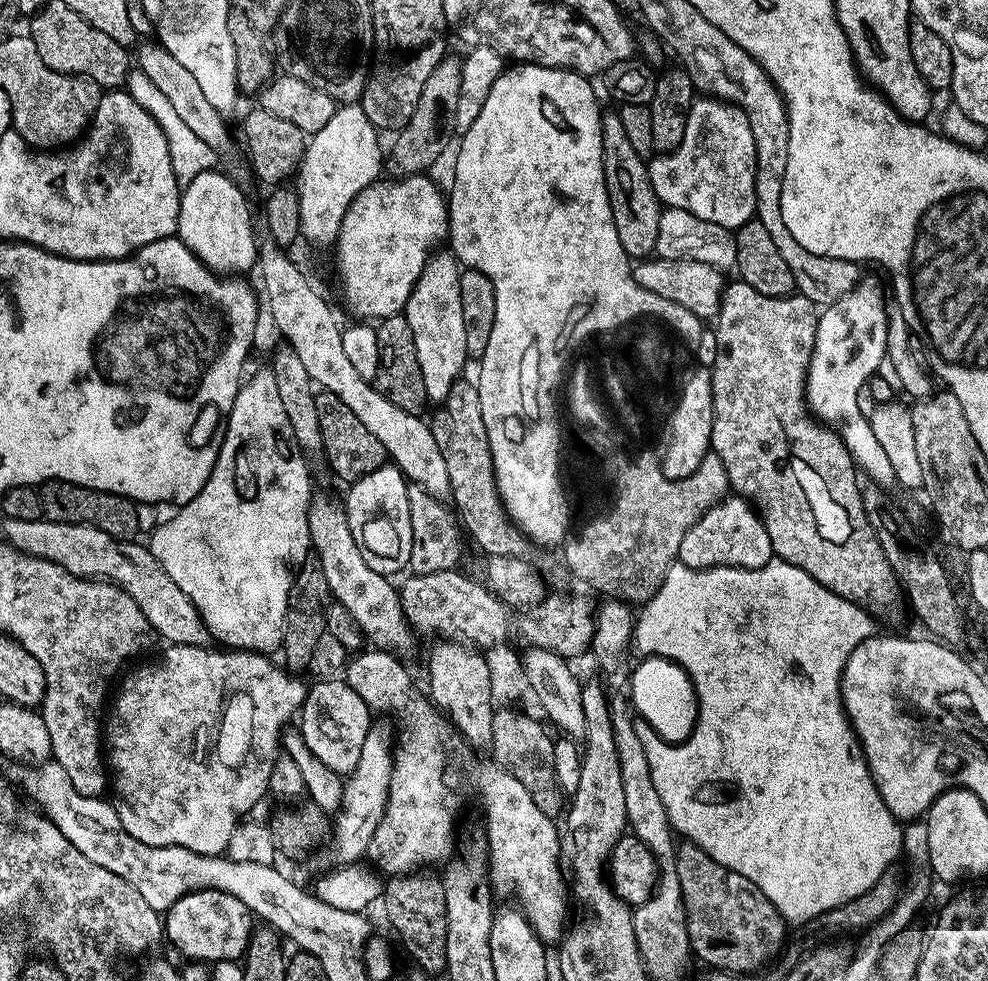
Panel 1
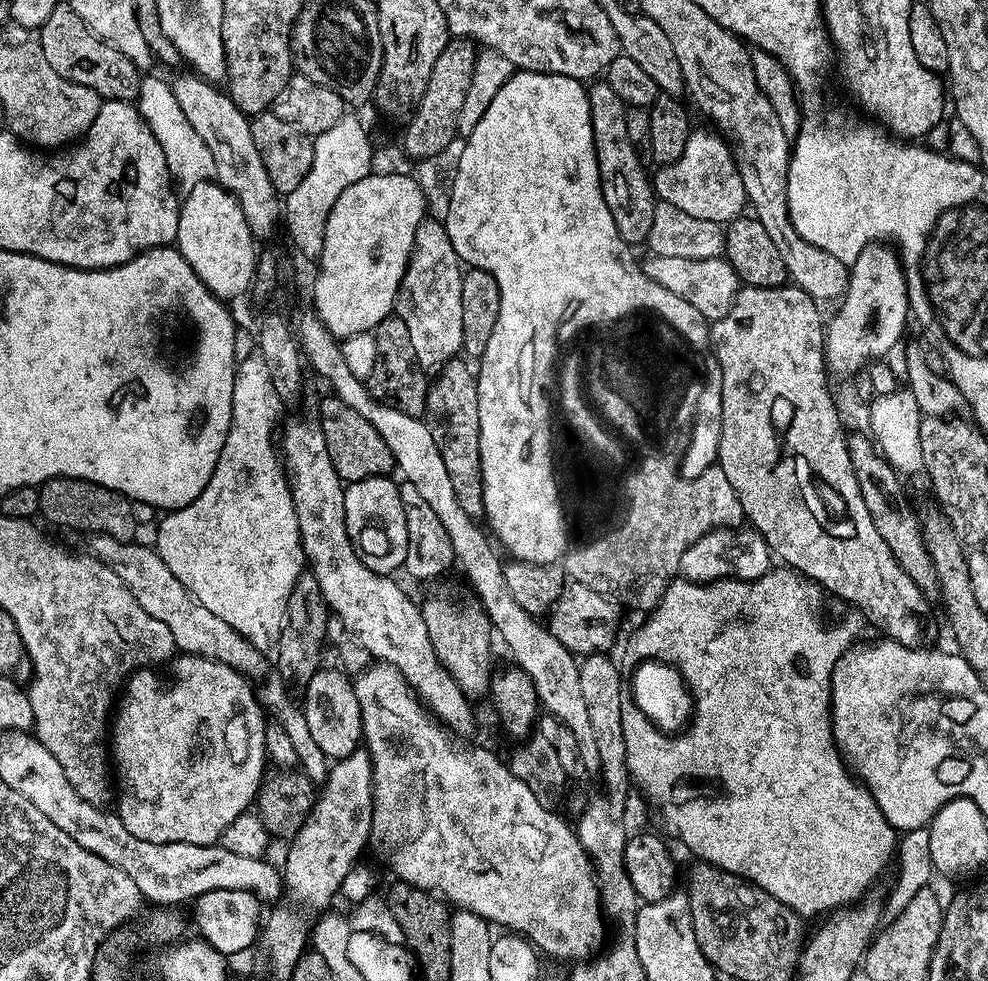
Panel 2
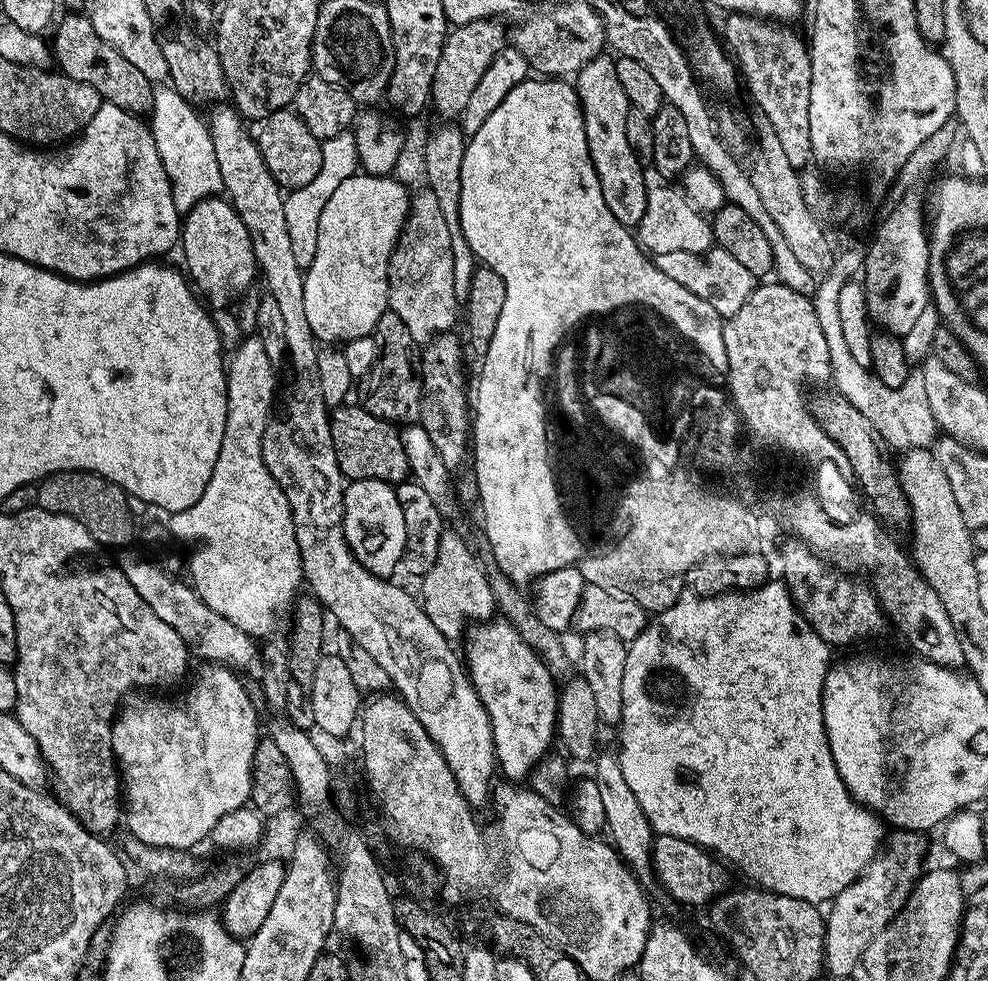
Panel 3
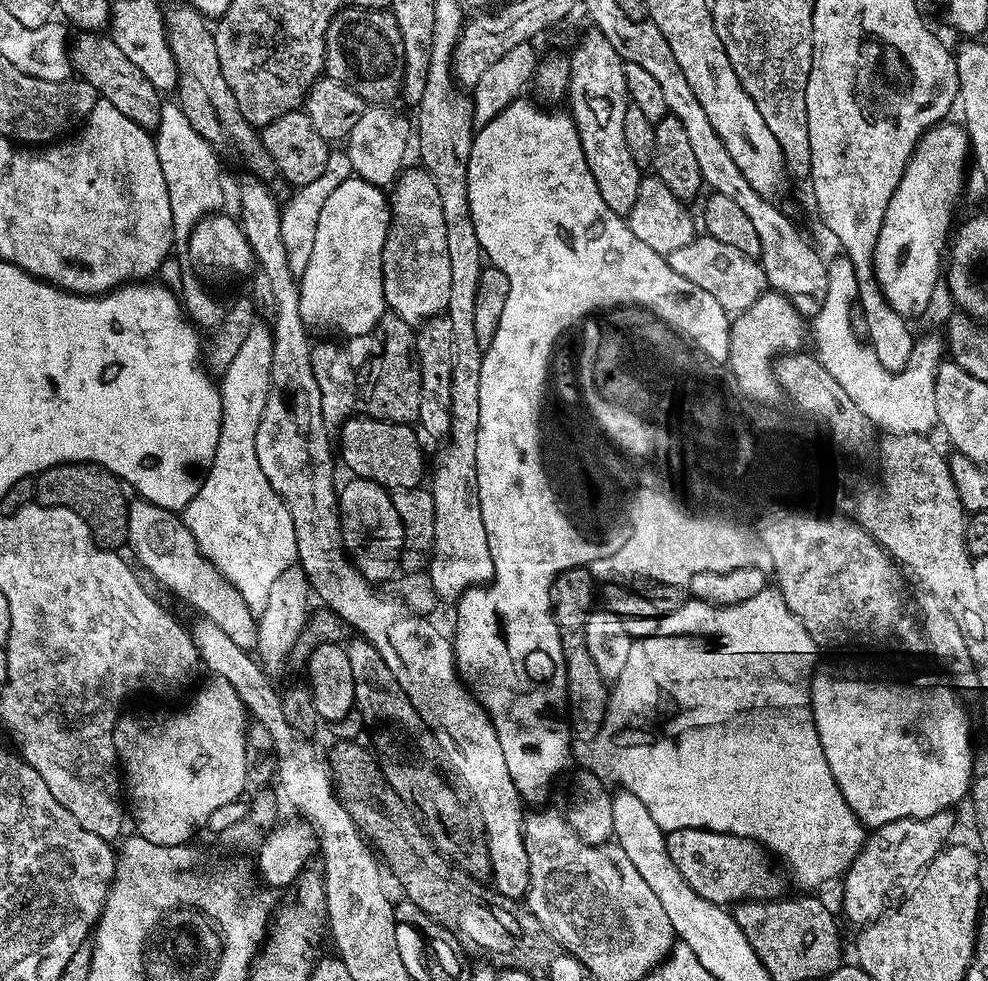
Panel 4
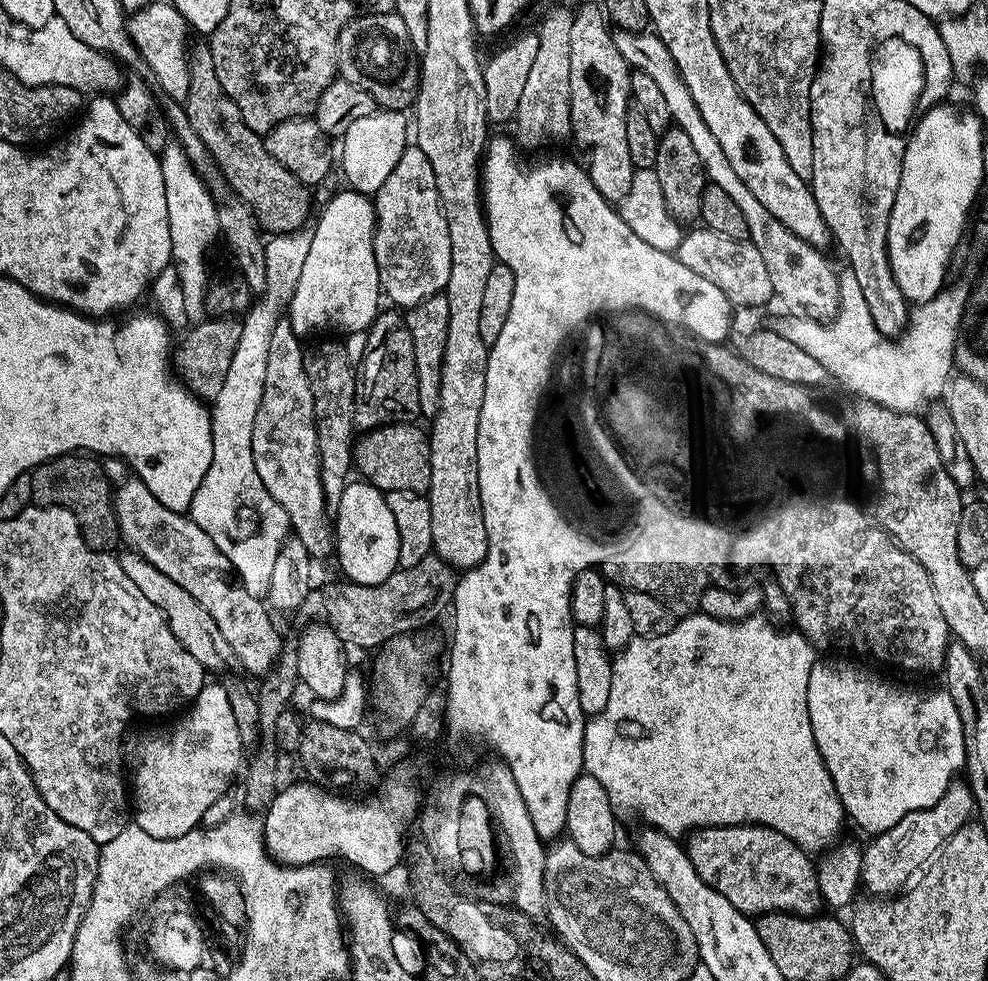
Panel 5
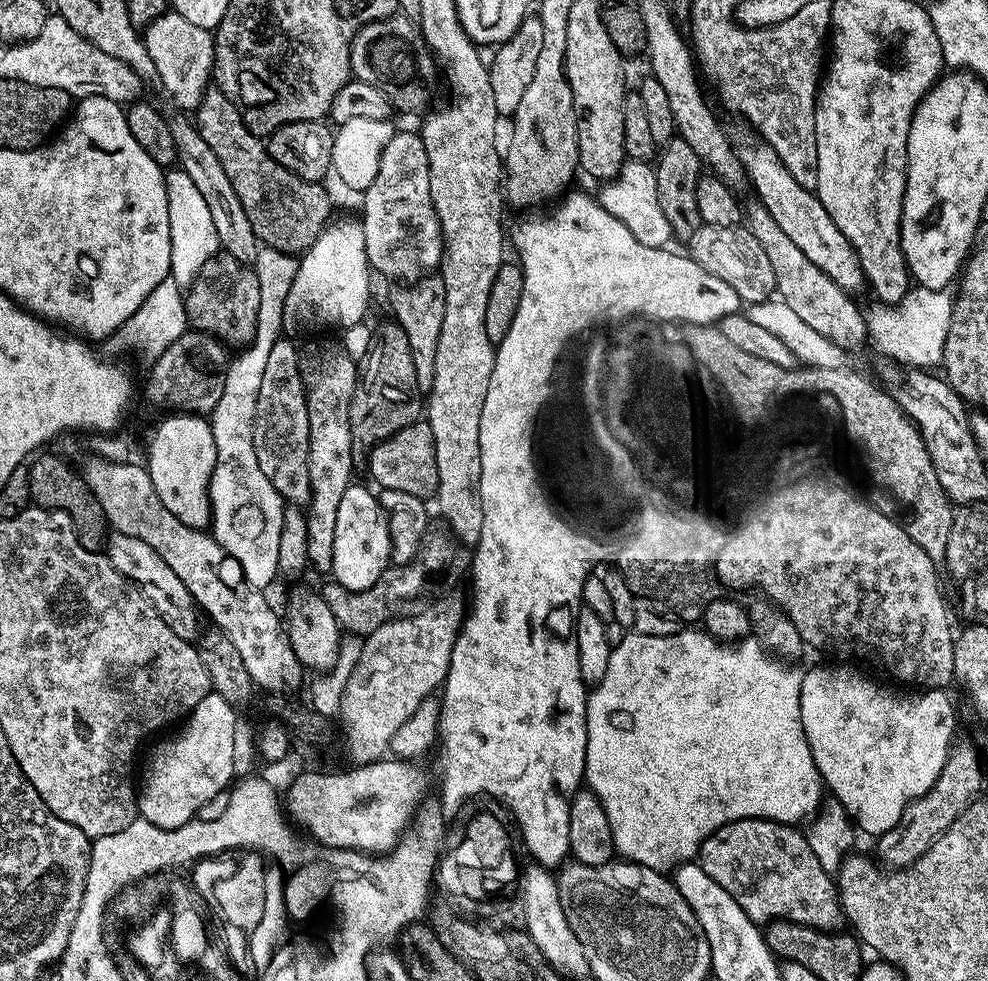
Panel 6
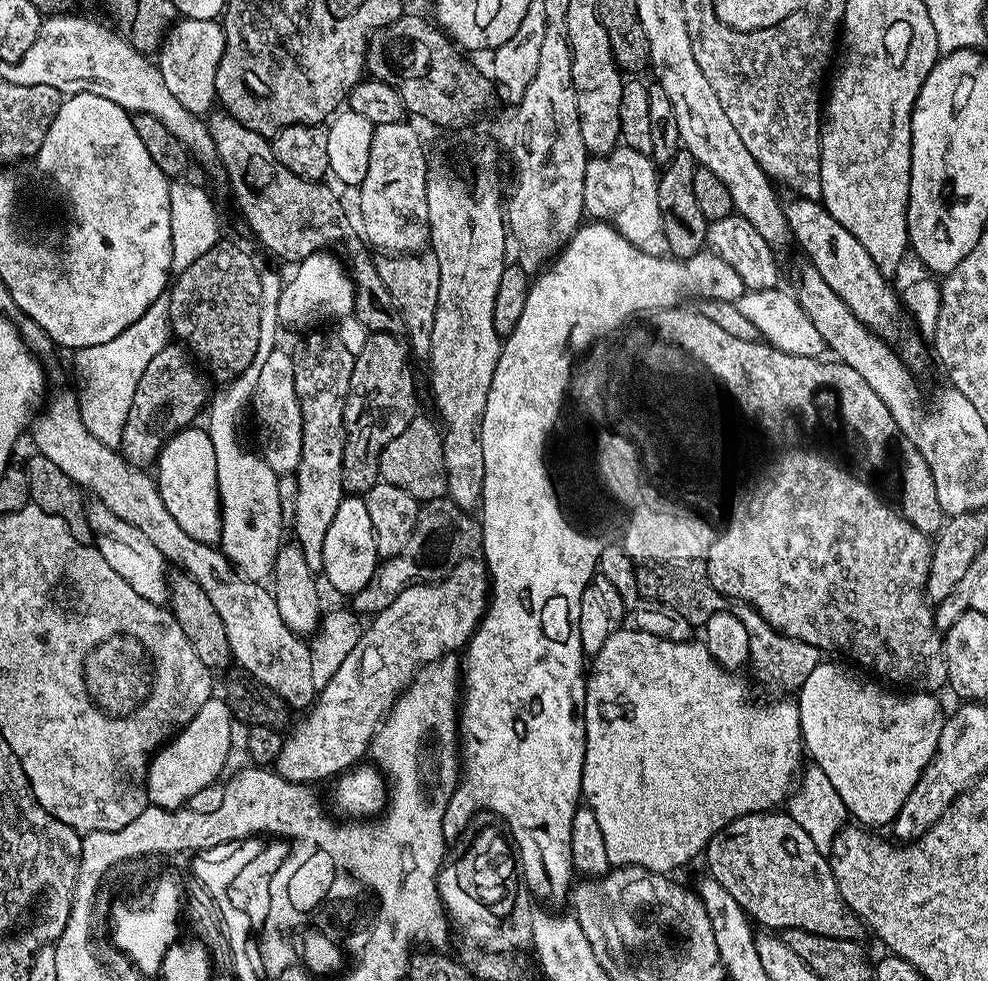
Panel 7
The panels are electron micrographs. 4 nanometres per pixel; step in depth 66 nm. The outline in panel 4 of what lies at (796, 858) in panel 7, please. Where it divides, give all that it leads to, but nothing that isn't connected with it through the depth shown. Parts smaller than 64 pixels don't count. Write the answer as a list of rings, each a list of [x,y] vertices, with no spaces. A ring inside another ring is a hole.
[[[703,830],[667,833],[668,853],[682,878],[702,898],[721,906],[731,900],[760,900],[781,895],[780,880],[764,861],[765,849],[755,840]]]

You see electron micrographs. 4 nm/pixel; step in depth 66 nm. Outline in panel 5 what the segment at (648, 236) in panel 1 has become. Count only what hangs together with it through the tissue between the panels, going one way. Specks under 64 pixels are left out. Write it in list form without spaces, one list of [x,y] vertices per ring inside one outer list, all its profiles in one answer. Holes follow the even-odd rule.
[[[584,4],[574,12],[570,37],[571,139],[576,140],[577,146],[584,151],[582,164],[598,194],[609,202],[619,202],[630,194],[634,171],[630,149],[626,147],[626,110],[632,95],[630,78],[633,69],[629,68],[626,58],[618,54],[605,9],[596,4]]]

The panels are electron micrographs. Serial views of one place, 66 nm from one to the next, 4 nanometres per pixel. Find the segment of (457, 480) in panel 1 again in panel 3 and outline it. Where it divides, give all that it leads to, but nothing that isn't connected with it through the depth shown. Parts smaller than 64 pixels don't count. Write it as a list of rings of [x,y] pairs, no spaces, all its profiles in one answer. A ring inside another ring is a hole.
[[[443,332],[441,336],[423,345],[420,357],[420,377],[422,378],[422,410],[419,425],[430,434],[430,442],[434,442],[434,450],[442,454],[442,462],[446,462],[449,470],[456,467],[470,456],[470,380],[464,377],[464,356],[466,348],[456,334]]]

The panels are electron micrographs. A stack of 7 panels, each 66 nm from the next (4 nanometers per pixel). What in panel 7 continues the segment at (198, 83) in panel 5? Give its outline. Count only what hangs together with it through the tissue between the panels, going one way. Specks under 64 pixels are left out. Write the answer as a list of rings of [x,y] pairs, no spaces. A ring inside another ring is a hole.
[[[223,110],[213,111],[207,117],[206,123],[210,138],[213,139],[216,147],[218,162],[224,166],[224,172],[228,175],[228,184],[232,187],[232,194],[236,198],[236,204],[240,207],[240,212],[244,215],[249,230],[260,239],[265,250],[273,252],[280,260],[299,262],[316,252],[332,250],[335,244],[344,244],[345,257],[343,256],[343,259],[346,261],[347,271],[352,277],[352,286],[356,289],[354,314],[362,322],[362,326],[368,328],[369,333],[399,333],[402,328],[400,312],[396,309],[394,298],[390,298],[390,290],[386,290],[382,278],[378,278],[373,253],[366,247],[365,241],[358,235],[357,229],[356,232],[352,229],[352,220],[348,217],[343,202],[327,188],[327,183],[303,180],[298,178],[298,174],[286,170],[286,166],[282,166],[282,162],[278,162],[278,158],[274,158],[274,150],[269,137],[259,136],[254,130],[242,126],[242,122],[234,119],[229,112]]]

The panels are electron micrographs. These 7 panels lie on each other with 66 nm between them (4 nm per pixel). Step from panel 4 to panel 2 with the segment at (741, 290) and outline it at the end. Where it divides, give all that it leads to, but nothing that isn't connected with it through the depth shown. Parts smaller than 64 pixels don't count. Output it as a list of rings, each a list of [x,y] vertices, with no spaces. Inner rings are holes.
[[[645,255],[642,260],[644,272],[666,290],[678,294],[678,298],[686,298],[694,310],[698,310],[709,322],[721,320],[732,309],[742,287],[742,281],[734,266],[727,258],[666,258],[665,256]]]

